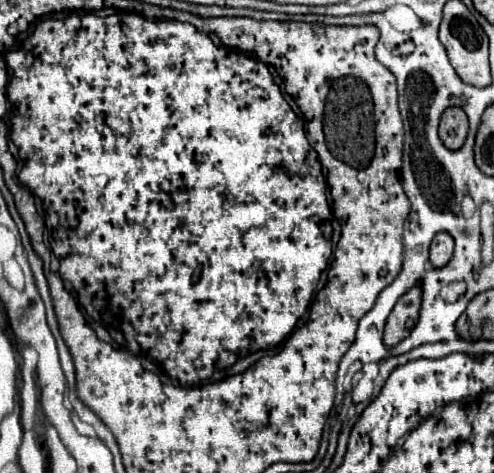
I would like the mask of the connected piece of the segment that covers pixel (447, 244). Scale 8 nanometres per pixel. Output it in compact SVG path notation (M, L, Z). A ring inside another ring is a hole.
M440 232L434 236L432 240L432 246L430 246L430 262L434 268L442 268L450 262L452 258L452 252L454 252L454 240L450 234L446 232Z

